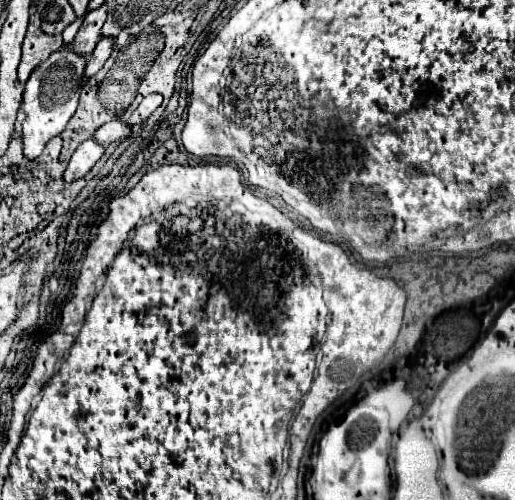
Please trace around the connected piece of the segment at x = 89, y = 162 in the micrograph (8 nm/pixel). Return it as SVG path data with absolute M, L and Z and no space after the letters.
M93 138L79 144L79 148L75 150L75 154L69 160L69 166L67 166L65 174L63 174L63 180L73 182L73 180L83 178L95 166L95 162L103 156L103 152L105 152L105 148Z

